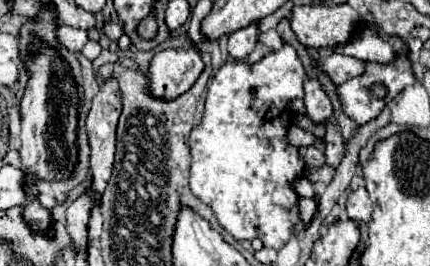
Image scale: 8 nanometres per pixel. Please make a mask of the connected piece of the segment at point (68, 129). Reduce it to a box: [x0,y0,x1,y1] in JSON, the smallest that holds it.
[19,33,79,237]

